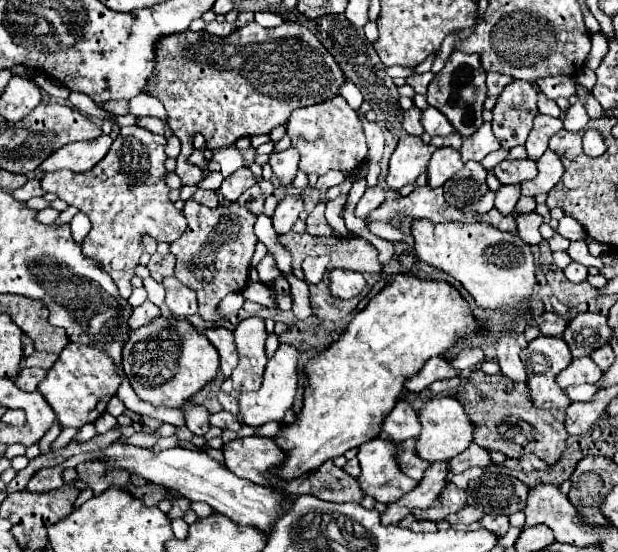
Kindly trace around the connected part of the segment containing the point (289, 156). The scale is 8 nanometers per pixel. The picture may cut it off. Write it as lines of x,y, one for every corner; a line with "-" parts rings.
288,147
284,151
272,151
270,153
270,167
274,169
274,173
278,175
280,183
282,185
290,185
296,171
298,171
298,161
300,161
300,155
294,147

